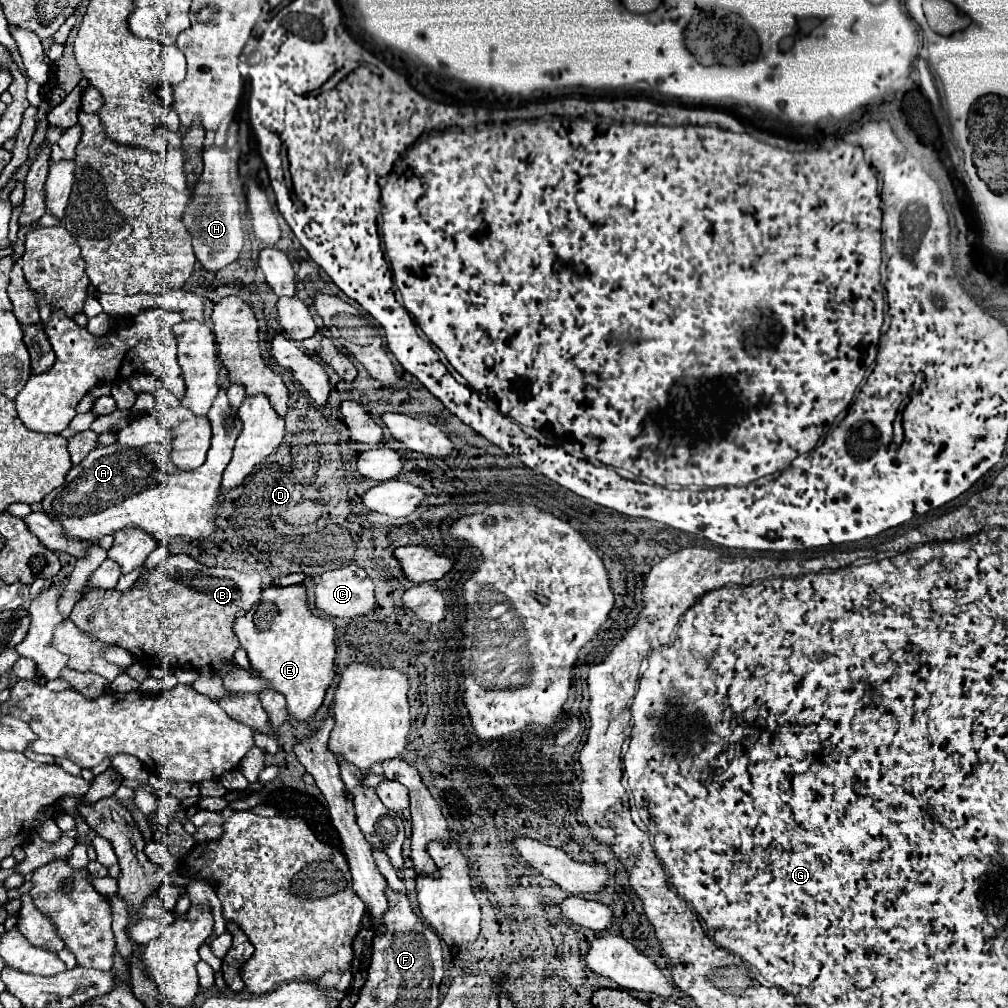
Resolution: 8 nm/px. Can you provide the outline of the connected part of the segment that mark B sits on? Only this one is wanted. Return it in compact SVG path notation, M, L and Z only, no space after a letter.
M187 554L169 556L151 576L129 592L97 590L79 600L71 620L79 630L95 640L119 644L137 658L163 658L175 668L193 668L199 674L221 674L231 664L239 640L233 624L261 596L261 576L257 572L237 572L229 568L209 568Z

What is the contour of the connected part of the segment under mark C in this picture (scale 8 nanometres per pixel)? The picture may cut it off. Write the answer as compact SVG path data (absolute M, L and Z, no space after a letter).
M355 564L321 574L315 586L315 606L329 618L355 618L375 606L373 582Z

